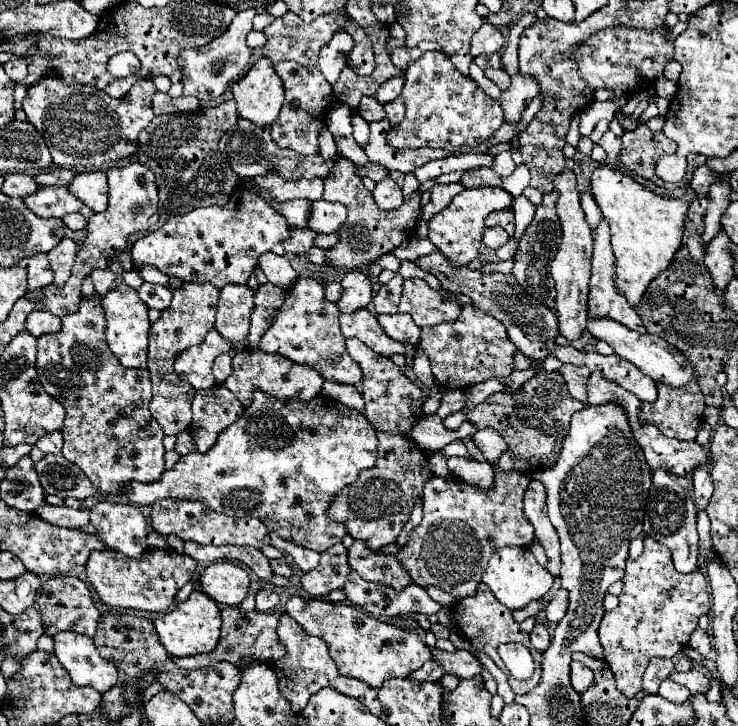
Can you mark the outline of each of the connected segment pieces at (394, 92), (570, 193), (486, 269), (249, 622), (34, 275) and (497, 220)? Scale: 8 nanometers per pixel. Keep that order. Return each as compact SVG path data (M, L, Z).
M404 75L392 77L390 81L386 81L386 85L380 85L380 89L376 91L374 99L376 99L376 101L380 101L382 105L386 105L386 103L394 101L394 99L400 95L400 91L402 91L402 81L404 81Z
M566 169L554 179L554 187L560 197L556 201L556 211L562 223L562 243L552 261L552 277L556 283L556 313L558 313L558 329L560 335L568 341L580 339L588 321L588 281L590 281L590 261L592 261L592 229L584 219L584 211L580 207L580 197L576 191L576 173Z
M515 257L506 261L501 261L499 263L488 263L486 265L483 265L480 270L482 271L482 273L510 273L514 266L514 261L516 261Z
M224 607L221 610L221 618L220 643L216 645L214 653L204 653L198 657L172 657L172 661L182 669L208 667L218 661L228 661L228 663L234 663L236 667L244 669L248 665L260 663L260 661L264 665L274 667L276 661L280 661L284 657L284 647L280 645L278 635L276 635L276 627L278 627L278 619L280 619L280 615L276 611L272 611L272 613L262 613L256 610L244 612L237 607Z
M40 253L38 257L26 257L18 265L22 269L26 269L26 273L28 273L28 289L42 289L42 287L50 285L50 281L54 281L52 269L50 269L44 253Z
M510 207L502 209L502 211L492 211L486 217L486 227L496 227L496 225L506 229L508 235L514 235L514 213Z

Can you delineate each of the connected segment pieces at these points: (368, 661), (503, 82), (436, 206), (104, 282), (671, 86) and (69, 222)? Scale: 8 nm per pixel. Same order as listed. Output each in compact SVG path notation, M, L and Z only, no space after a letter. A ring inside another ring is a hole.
M290 597L286 603L286 613L302 625L308 635L320 637L326 641L330 657L336 661L338 671L344 677L360 679L370 687L380 687L386 679L392 677L408 677L416 669L420 669L426 661L432 659L430 649L424 641L406 629L382 623L362 609L344 603L328 603L324 599L304 599Z
M486 69L484 71L484 75L488 77L488 79L492 79L500 89L506 89L508 85L510 85L510 77L504 73L504 71L494 71L494 69Z
M452 183L452 185L434 185L432 187L432 199L428 205L422 207L422 221L430 221L436 213L440 213L454 195L458 195L460 191L464 191L464 187L460 183Z
M98 269L98 271L92 275L92 281L94 281L96 293L98 293L100 297L104 297L104 295L112 289L112 285L114 285L114 281L116 281L116 275L110 273L108 269L106 269L106 271L100 271L100 269Z
M666 78L658 79L654 84L655 94L669 101L674 99L674 95L676 95L676 91L678 91L677 82L668 80Z
M70 213L62 221L64 221L64 227L68 227L72 231L82 231L86 227L86 219L80 213Z

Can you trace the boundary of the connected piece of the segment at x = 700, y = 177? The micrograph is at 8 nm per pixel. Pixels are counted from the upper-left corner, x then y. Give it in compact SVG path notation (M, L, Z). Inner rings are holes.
M700 165L700 167L696 167L696 171L692 175L690 187L696 193L696 197L706 197L708 195L708 187L712 183L716 183L716 181L718 181L718 175L712 169L708 169L708 165Z

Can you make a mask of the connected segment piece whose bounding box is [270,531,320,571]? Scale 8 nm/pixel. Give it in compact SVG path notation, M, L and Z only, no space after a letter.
M274 531L270 533L270 541L272 541L270 545L276 547L278 551L292 555L296 567L302 569L302 571L310 571L310 569L314 569L314 567L318 565L318 559L320 559L318 553L314 553L314 551L310 551L310 549L304 549L304 547L298 547L298 545L294 545L294 543L288 543L288 541L280 539L280 535L276 535Z

